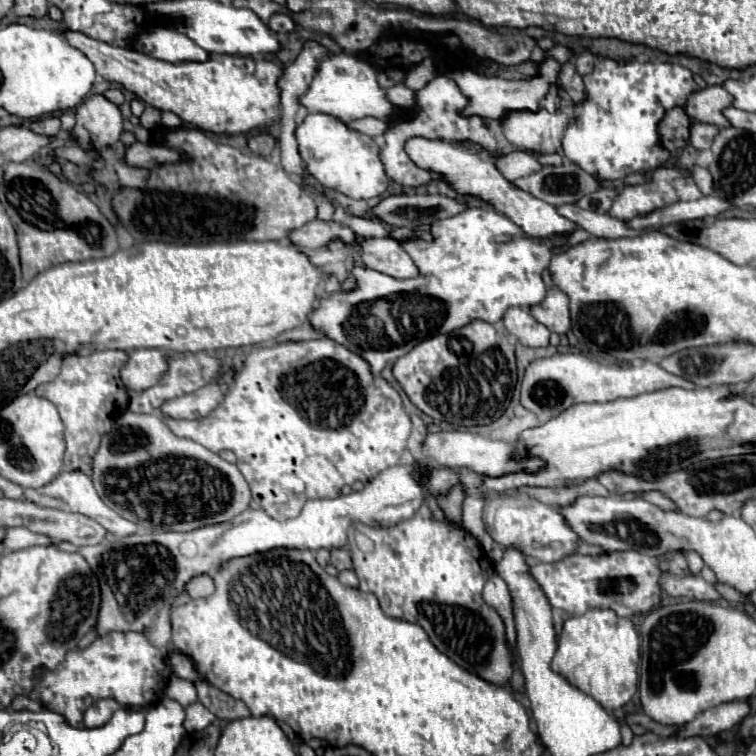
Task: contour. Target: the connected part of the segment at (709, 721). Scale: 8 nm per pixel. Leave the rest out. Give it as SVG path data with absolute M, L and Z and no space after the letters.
M750 699L742 701L728 701L726 705L716 705L714 709L706 709L700 713L694 721L686 723L680 731L682 737L692 737L692 735L718 735L722 731L732 729L734 725L742 723L742 719L750 715Z

